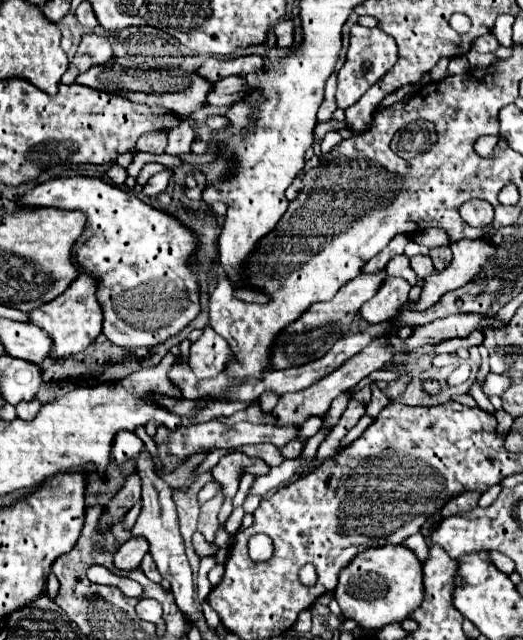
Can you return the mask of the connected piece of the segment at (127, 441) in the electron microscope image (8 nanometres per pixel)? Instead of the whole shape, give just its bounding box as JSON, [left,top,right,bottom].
[111,431,143,463]

